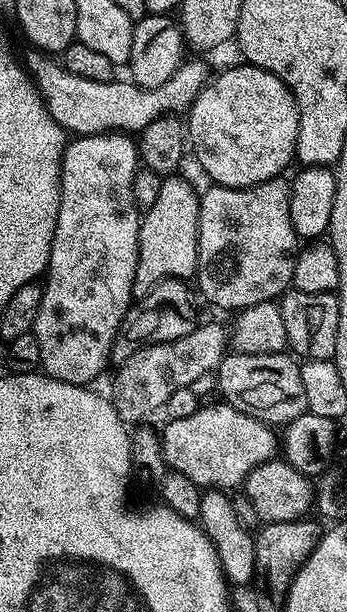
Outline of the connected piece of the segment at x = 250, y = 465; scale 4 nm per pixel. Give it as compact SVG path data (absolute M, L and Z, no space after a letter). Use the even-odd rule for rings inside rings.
M217 401L213 407L201 405L190 417L178 417L168 419L162 427L160 435L163 458L171 470L186 473L190 481L194 481L201 489L233 489L243 484L245 477L258 465L277 458L278 435L269 424L260 419L250 417L238 409L231 407L229 403Z

